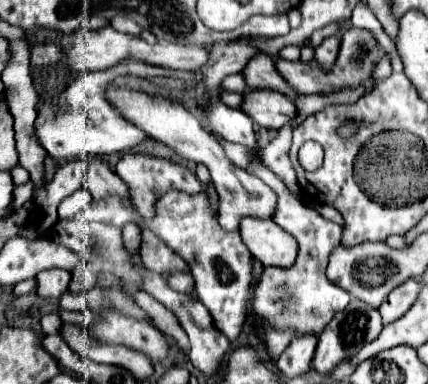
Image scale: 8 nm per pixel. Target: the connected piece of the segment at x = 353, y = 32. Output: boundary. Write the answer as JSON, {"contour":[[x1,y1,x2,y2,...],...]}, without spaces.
{"contour":[[348,27,342,35,342,41,340,41,340,51,338,51,338,57,332,65,332,69,322,69,316,59,312,61,284,61,284,59,278,59,278,71,280,75,284,75,284,79,296,89,296,93,300,95,316,95,316,93,330,93,330,91,340,91,344,87,350,87,350,89,356,89,362,81,368,81,372,77,372,71,374,71,374,65,378,63,378,59,382,57,382,47,378,45,376,37,366,31,366,29,358,29,358,27]]}

